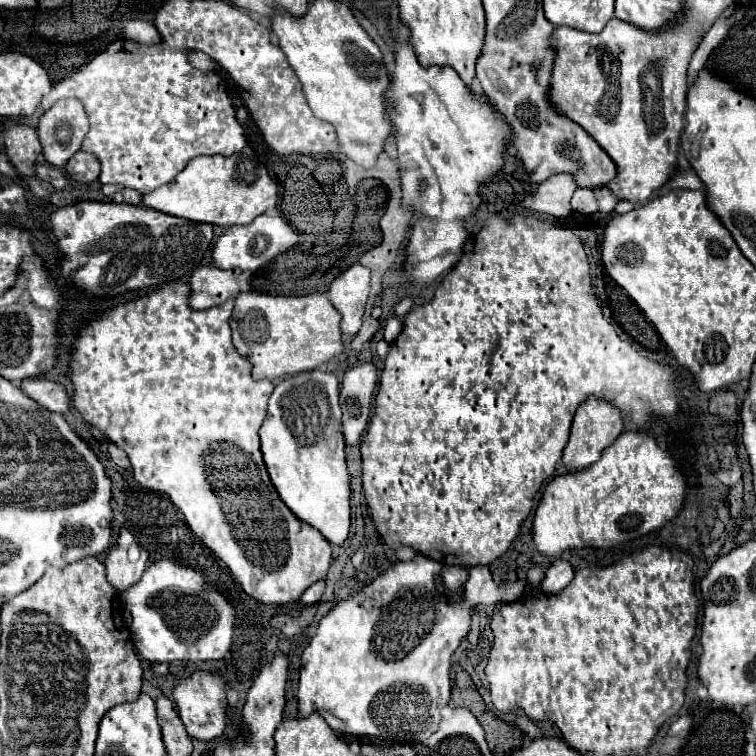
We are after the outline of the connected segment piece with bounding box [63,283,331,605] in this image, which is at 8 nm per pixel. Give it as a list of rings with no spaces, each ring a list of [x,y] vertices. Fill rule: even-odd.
[[[171,283],[171,285],[163,285],[161,289],[151,291],[147,295],[141,295],[137,299],[119,303],[117,307],[107,309],[99,317],[83,319],[79,331],[75,333],[75,343],[71,345],[69,371],[63,375],[67,385],[73,383],[71,405],[75,411],[79,411],[83,415],[85,423],[97,427],[109,441],[113,441],[127,453],[127,457],[133,465],[135,479],[143,487],[159,491],[159,493],[167,493],[171,497],[171,501],[185,515],[185,521],[191,527],[191,531],[231,569],[231,573],[241,583],[241,587],[247,595],[251,595],[253,599],[257,599],[259,603],[265,603],[265,605],[287,605],[287,603],[299,601],[299,597],[311,583],[315,583],[327,575],[327,569],[331,563],[331,545],[315,527],[297,519],[291,513],[291,509],[285,507],[285,503],[281,501],[279,493],[275,491],[275,487],[269,479],[269,473],[267,473],[267,467],[263,461],[263,453],[259,449],[261,447],[259,429],[267,415],[267,401],[269,401],[273,389],[271,389],[269,379],[255,381],[251,375],[253,363],[249,361],[249,357],[245,357],[245,355],[237,353],[237,349],[233,349],[229,319],[233,313],[235,299],[225,301],[219,307],[211,307],[211,309],[203,309],[203,311],[189,307],[189,299],[191,299],[191,287],[187,283]]]

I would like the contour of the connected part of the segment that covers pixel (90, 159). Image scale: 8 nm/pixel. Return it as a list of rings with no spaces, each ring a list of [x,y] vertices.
[[[77,151],[65,165],[65,173],[79,181],[79,183],[93,183],[99,177],[101,163],[97,163],[97,157],[87,151]]]

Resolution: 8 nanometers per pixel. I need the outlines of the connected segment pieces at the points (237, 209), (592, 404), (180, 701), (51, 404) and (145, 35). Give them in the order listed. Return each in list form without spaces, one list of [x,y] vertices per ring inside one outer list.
[[[247,145],[241,153],[231,157],[213,155],[193,159],[173,183],[143,195],[143,205],[169,215],[213,225],[247,225],[277,205],[277,185],[269,177],[265,165],[257,161],[255,151]]]
[[[591,399],[589,401],[583,401],[573,417],[573,425],[571,425],[571,437],[567,441],[567,447],[563,449],[563,467],[567,471],[581,471],[585,467],[589,467],[591,463],[595,463],[603,449],[613,443],[619,433],[623,429],[623,423],[621,423],[621,411],[617,411],[617,407],[601,401],[601,399]]]
[[[195,671],[195,673],[179,679],[179,683],[173,687],[173,701],[177,705],[179,717],[187,729],[189,737],[199,739],[199,741],[211,741],[223,733],[225,723],[227,723],[227,709],[229,709],[227,691],[229,691],[229,683],[219,673]]]
[[[29,377],[29,379],[21,381],[19,389],[27,397],[37,401],[41,407],[45,407],[53,413],[67,413],[67,409],[71,409],[67,389],[55,381],[41,379],[41,377]]]
[[[131,19],[131,21],[125,21],[123,39],[139,43],[139,45],[157,45],[159,43],[159,31],[155,29],[155,25],[147,23],[147,21]]]

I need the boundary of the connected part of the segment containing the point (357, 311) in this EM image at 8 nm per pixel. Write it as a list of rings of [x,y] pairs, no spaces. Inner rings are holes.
[[[361,263],[351,265],[341,273],[329,287],[329,299],[335,309],[343,315],[341,331],[345,335],[355,335],[361,327],[361,317],[365,311],[369,295],[369,269]]]

